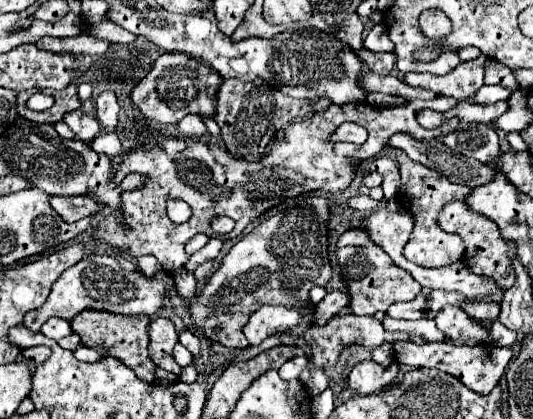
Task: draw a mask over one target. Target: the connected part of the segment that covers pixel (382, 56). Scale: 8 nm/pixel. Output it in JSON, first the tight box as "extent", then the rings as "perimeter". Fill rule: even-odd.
{"extent":[353,49,395,75],"perimeter":[[[363,49],[361,51],[353,51],[363,65],[367,65],[371,71],[379,71],[383,75],[387,75],[391,71],[391,67],[395,65],[395,53],[371,53],[371,57],[363,57]]]}

